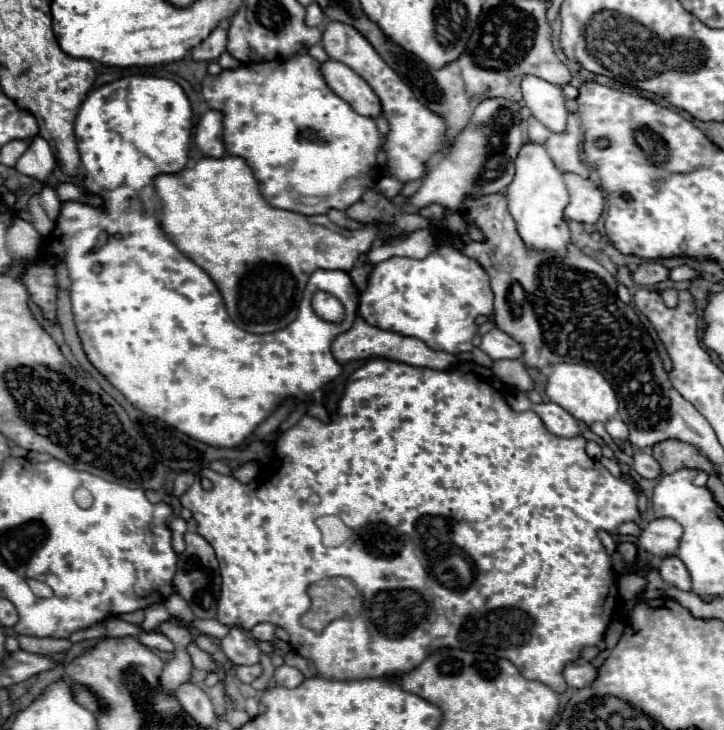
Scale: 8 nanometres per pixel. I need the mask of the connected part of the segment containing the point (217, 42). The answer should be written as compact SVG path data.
M214 28L214 32L210 32L210 36L206 40L202 40L202 44L194 46L190 50L190 58L196 62L212 62L218 60L218 56L226 50L226 30L224 28Z

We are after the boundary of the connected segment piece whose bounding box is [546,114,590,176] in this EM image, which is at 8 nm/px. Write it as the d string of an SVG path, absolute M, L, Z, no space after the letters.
M570 114L566 132L550 134L550 138L546 140L546 150L560 172L574 172L580 176L590 174L588 166L580 160L580 136L582 136L580 120L576 114Z

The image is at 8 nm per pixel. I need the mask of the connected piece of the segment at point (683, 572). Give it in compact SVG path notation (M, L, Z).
M664 556L656 560L656 570L660 572L660 576L664 578L666 584L682 588L682 590L690 590L690 574L688 568L682 564L682 560L678 556Z

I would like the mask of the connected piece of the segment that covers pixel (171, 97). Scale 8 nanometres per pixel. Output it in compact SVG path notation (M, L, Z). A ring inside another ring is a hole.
M126 76L92 92L84 100L76 116L76 142L84 168L82 190L100 196L102 206L64 202L56 226L42 240L38 262L32 266L24 266L24 272L20 272L18 278L26 286L32 302L44 312L44 318L56 320L56 298L52 298L52 308L42 306L42 276L56 276L54 268L64 262L72 280L70 296L74 322L82 348L92 366L116 390L120 390L134 408L166 422L168 426L174 426L194 440L210 446L234 448L242 444L286 396L294 396L298 400L310 398L310 412L326 422L328 412L320 404L320 386L328 384L342 372L342 366L334 360L330 352L330 344L340 332L346 332L354 324L358 290L346 272L316 270L306 284L298 318L294 320L294 324L290 324L290 328L284 328L282 332L274 332L270 336L254 336L240 330L228 318L224 300L216 284L206 272L202 272L202 268L198 268L190 258L178 252L178 248L168 240L158 222L160 206L156 204L154 178L162 172L182 172L182 168L186 166L192 128L190 118L192 108L184 90L168 78ZM316 290L324 290L344 304L346 320L342 324L324 322L312 312L310 300Z

